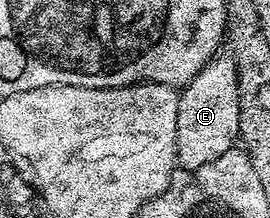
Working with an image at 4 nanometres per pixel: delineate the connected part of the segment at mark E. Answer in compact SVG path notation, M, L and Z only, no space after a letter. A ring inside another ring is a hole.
M220 53L206 63L179 91L177 105L178 166L185 171L201 169L209 161L217 161L221 153L229 153L239 139L239 86L237 65L230 53Z

